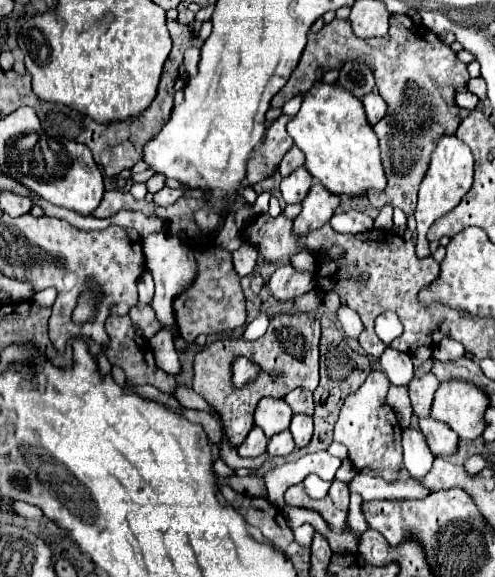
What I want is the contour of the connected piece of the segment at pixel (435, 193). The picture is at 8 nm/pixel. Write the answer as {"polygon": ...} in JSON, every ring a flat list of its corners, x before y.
{"polygon":[[447,135,447,137,439,139,439,143,437,143,433,155,431,155,429,169,427,169,423,181,421,181,419,203,417,203,417,211,415,211,415,219,417,219,417,255,419,257,429,255,429,241,427,241,429,227,439,217,443,217,445,213,455,209,459,205,459,201,471,189,473,165,475,165,473,153,471,153,471,149,463,141,459,141,455,135]]}

